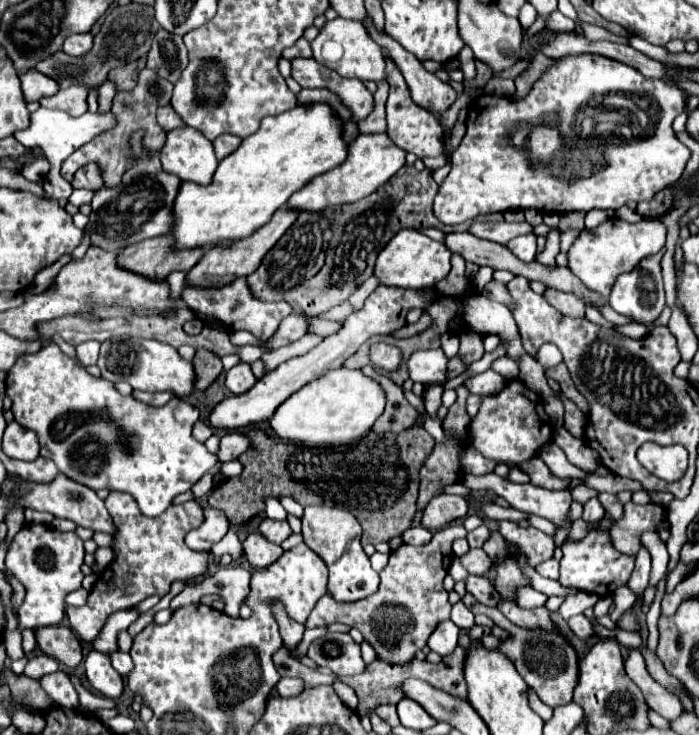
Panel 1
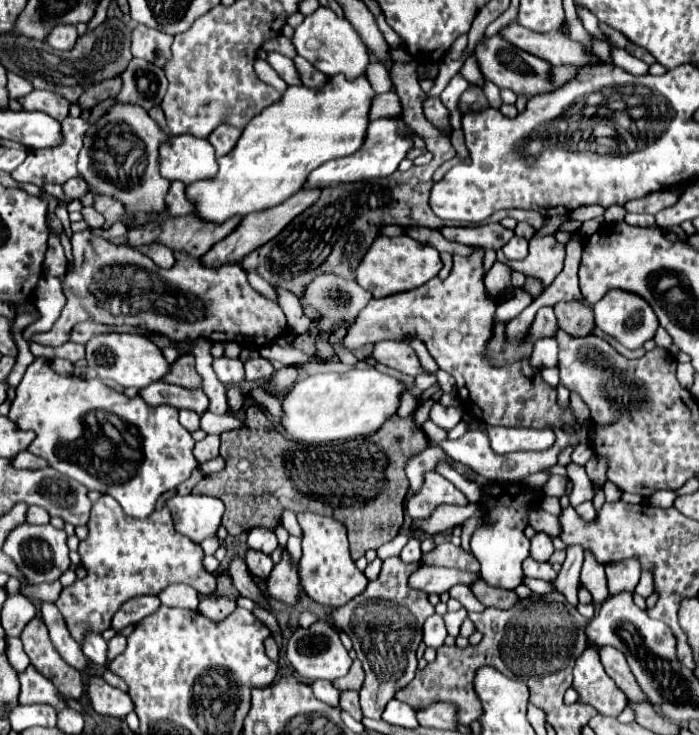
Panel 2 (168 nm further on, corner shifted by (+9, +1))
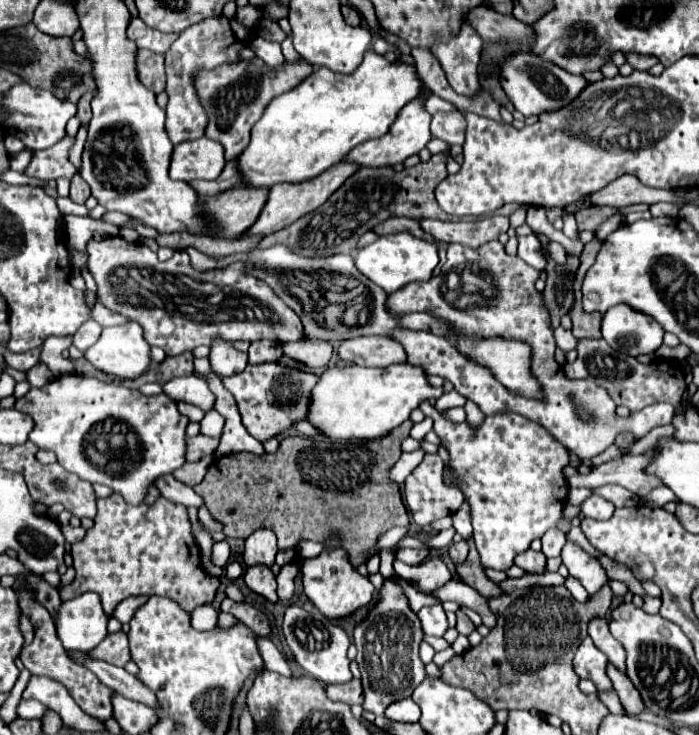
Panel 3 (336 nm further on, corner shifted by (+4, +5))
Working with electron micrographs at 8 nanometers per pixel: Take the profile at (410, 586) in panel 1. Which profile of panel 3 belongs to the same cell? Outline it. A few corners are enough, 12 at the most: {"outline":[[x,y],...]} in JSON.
{"outline":[[386,578],[354,628],[364,710],[412,696],[426,678],[422,624]]}

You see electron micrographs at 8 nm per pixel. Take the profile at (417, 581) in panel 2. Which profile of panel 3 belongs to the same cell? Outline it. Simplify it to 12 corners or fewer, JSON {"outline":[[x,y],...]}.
{"outline":[[438,556],[418,566],[396,560],[394,572],[422,594],[456,576]]}

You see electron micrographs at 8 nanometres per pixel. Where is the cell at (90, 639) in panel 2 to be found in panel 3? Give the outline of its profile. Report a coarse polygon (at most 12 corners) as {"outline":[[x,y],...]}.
{"outline":[[98,594],[62,602],[56,632],[66,650],[106,638]]}

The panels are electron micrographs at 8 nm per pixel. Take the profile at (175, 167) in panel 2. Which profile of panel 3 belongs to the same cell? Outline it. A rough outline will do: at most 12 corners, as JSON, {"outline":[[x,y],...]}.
{"outline":[[200,138],[174,146],[172,180],[214,180],[222,144]]}

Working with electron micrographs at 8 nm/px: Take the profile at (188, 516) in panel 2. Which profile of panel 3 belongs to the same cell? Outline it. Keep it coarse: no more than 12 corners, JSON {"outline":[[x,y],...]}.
{"outline":[[174,476],[160,478],[160,494],[186,508],[202,508],[204,500]]}

